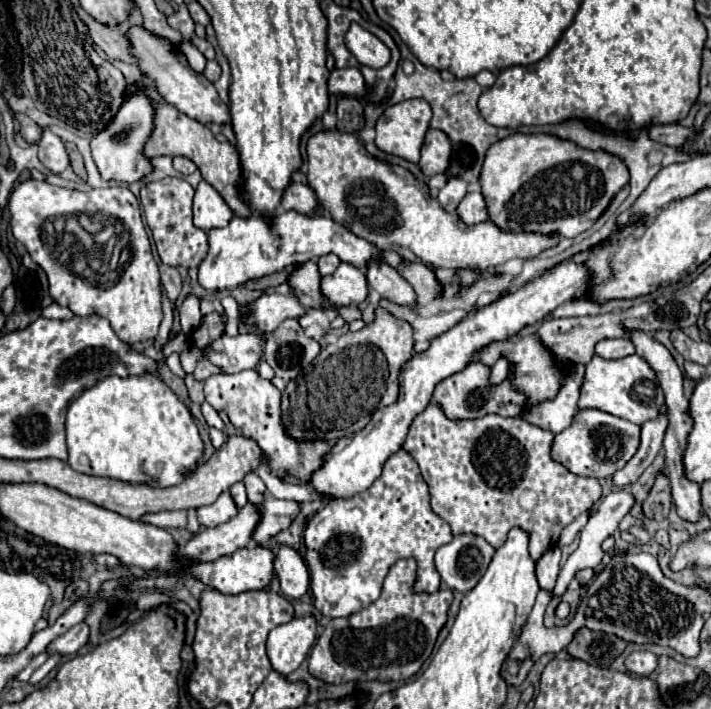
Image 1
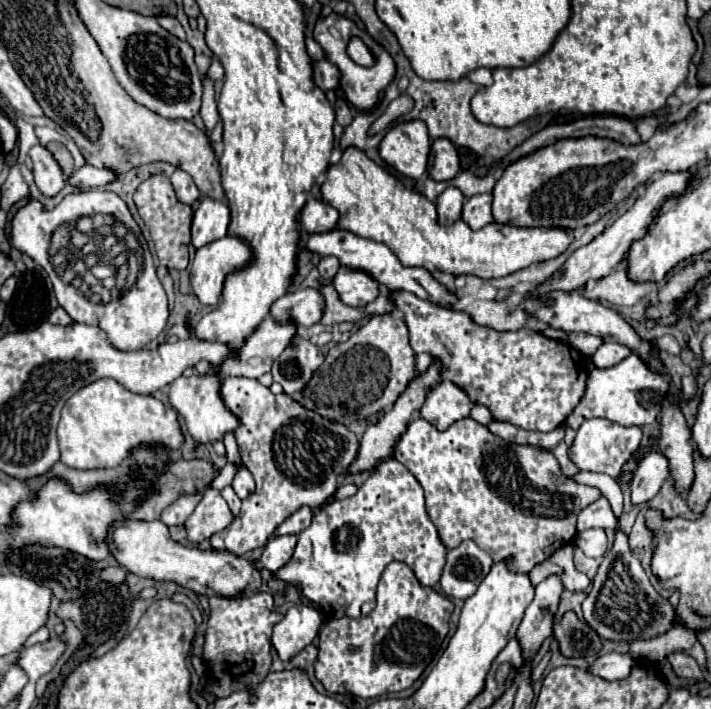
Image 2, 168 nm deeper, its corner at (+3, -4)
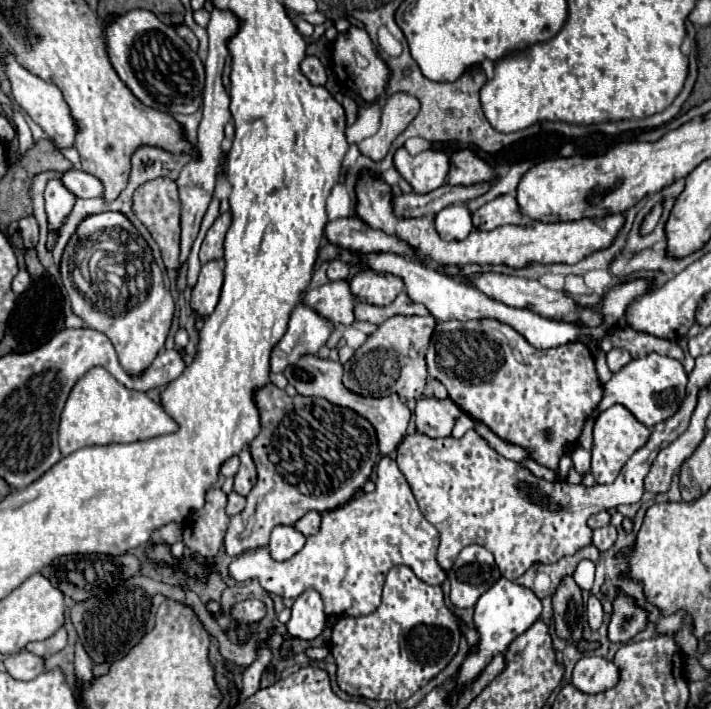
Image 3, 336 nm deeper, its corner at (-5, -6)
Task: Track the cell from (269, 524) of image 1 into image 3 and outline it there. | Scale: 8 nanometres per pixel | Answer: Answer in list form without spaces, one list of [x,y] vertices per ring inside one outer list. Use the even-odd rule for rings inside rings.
[[[308,511],[294,527],[296,527],[300,533],[304,533],[306,537],[318,533],[318,529],[320,529],[320,513],[318,513],[318,511]]]

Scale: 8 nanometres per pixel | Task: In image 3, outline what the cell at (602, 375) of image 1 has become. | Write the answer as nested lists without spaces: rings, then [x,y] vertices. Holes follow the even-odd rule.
[[[650,353],[642,359],[630,361],[626,367],[622,367],[618,373],[614,373],[612,379],[604,385],[604,397],[602,397],[600,405],[596,407],[596,411],[588,417],[588,421],[584,425],[584,431],[582,431],[582,437],[580,437],[580,445],[584,449],[592,451],[594,421],[596,421],[600,411],[612,407],[614,403],[624,405],[646,427],[654,427],[656,423],[660,423],[664,419],[670,419],[686,399],[686,383],[688,383],[688,375],[686,375],[682,363],[676,361],[676,359],[670,359],[670,357],[664,357],[664,355],[658,355],[658,353]]]

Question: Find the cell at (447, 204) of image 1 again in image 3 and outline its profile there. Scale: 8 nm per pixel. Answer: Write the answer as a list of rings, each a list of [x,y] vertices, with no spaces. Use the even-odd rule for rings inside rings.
[[[464,205],[444,207],[434,219],[434,227],[444,241],[466,239],[468,233],[472,231],[472,219],[470,219],[468,207],[464,207]]]

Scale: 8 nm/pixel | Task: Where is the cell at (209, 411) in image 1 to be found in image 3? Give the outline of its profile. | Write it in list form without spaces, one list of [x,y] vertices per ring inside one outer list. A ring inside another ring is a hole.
[[[242,449],[238,457],[240,457],[240,471],[234,477],[234,491],[238,495],[248,495],[256,483],[256,467],[248,449]]]

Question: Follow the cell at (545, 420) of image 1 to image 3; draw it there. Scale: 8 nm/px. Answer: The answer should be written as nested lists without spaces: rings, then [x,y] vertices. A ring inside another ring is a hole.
[[[578,447],[572,455],[572,465],[580,475],[586,475],[586,471],[590,471],[590,451]]]

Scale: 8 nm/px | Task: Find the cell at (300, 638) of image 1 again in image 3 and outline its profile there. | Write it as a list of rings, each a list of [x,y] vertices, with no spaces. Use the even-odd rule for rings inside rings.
[[[310,589],[296,597],[292,605],[292,617],[286,623],[286,629],[292,637],[298,639],[316,639],[326,627],[326,613],[322,605],[322,597],[318,591]]]

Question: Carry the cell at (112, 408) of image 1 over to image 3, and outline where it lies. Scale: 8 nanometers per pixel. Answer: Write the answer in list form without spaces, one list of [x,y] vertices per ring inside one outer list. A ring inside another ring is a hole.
[[[92,367],[86,375],[82,375],[82,379],[78,379],[66,399],[66,405],[60,415],[58,445],[62,455],[70,455],[90,445],[134,443],[174,433],[176,429],[178,425],[174,423],[174,419],[170,419],[170,415],[146,393],[126,389],[104,367]]]

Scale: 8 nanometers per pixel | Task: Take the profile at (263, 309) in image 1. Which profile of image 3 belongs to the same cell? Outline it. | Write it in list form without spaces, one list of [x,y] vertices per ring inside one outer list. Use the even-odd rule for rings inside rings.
[[[330,281],[318,289],[310,289],[304,297],[304,303],[316,309],[334,325],[352,325],[356,321],[356,295],[350,291],[348,281]]]

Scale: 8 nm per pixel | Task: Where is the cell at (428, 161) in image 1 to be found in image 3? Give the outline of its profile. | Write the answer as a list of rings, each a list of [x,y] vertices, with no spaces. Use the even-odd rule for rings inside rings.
[[[464,149],[452,155],[452,169],[448,183],[450,185],[476,185],[476,183],[492,183],[496,181],[496,171],[476,157],[472,151]]]

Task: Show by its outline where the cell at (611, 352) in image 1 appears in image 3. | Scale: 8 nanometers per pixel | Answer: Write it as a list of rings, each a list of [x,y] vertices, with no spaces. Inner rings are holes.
[[[610,349],[610,351],[606,353],[606,365],[608,365],[608,369],[610,369],[612,373],[620,371],[620,369],[622,369],[626,363],[630,363],[630,361],[632,361],[632,357],[630,357],[628,351]]]

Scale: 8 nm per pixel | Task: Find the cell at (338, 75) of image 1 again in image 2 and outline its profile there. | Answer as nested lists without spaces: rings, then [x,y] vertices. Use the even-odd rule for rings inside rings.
[[[314,61],[314,81],[322,91],[338,89],[342,73],[336,65],[330,65],[330,61]]]

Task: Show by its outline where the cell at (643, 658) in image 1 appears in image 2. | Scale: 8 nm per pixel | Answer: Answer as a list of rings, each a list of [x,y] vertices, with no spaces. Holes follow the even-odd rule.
[[[608,653],[598,657],[588,667],[588,671],[600,675],[606,681],[616,681],[616,679],[626,679],[634,667],[638,667],[638,659],[634,659],[630,653]]]

